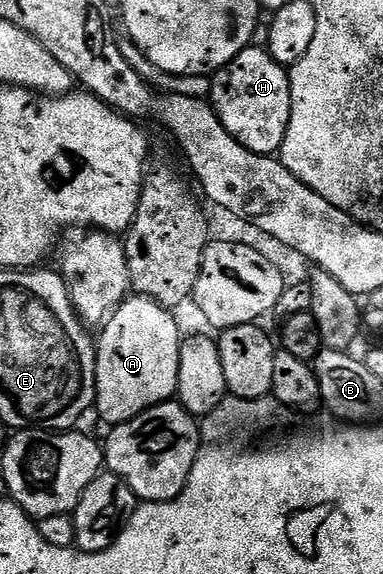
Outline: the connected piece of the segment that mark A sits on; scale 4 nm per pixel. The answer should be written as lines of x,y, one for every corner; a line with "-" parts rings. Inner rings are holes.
132,294
109,315
96,345
97,412
108,426
125,424
138,414
176,396
182,333
163,304

